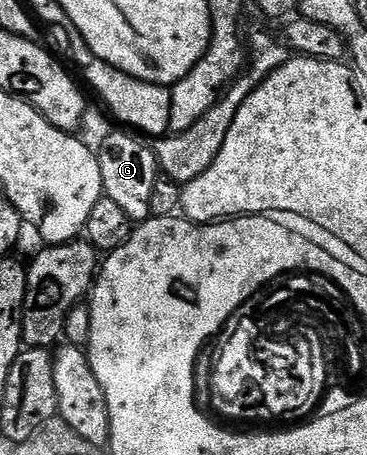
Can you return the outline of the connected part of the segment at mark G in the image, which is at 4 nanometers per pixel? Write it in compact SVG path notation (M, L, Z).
M114 130L96 153L100 162L102 190L105 196L112 198L112 202L124 209L130 221L141 222L150 219L152 215L150 207L154 204L154 187L160 181L160 169L153 147L149 143L141 144L137 135L122 131Z

